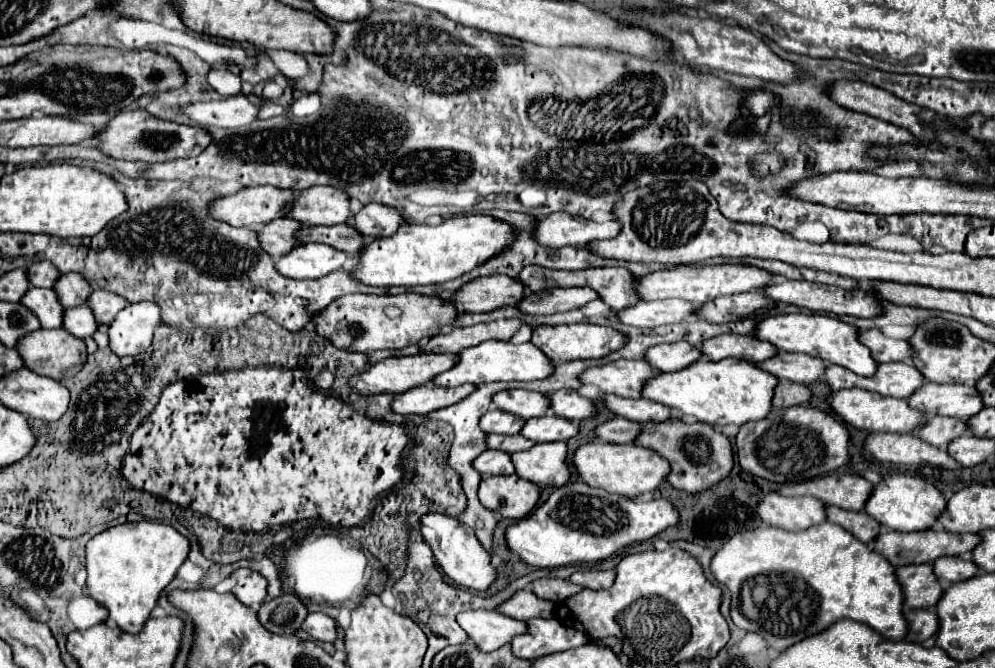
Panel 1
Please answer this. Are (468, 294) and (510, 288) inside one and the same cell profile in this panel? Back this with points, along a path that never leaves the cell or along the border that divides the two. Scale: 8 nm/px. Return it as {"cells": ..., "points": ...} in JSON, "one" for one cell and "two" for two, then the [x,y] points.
{"cells":"one","points":[[490,286]]}

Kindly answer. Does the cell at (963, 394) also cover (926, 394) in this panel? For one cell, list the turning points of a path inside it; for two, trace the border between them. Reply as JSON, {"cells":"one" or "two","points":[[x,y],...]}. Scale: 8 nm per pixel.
{"cells":"one","points":[[945,399]]}

